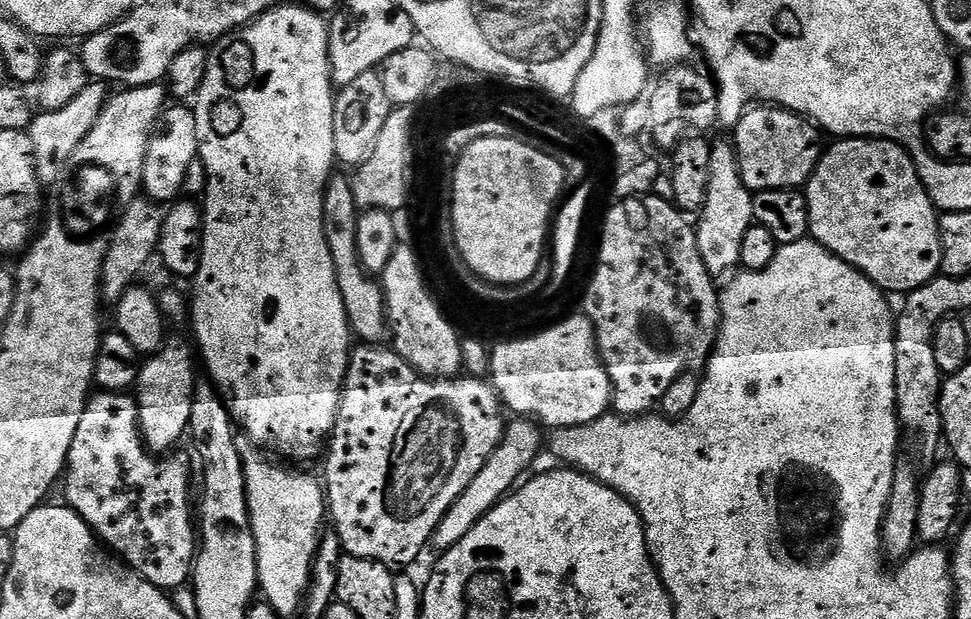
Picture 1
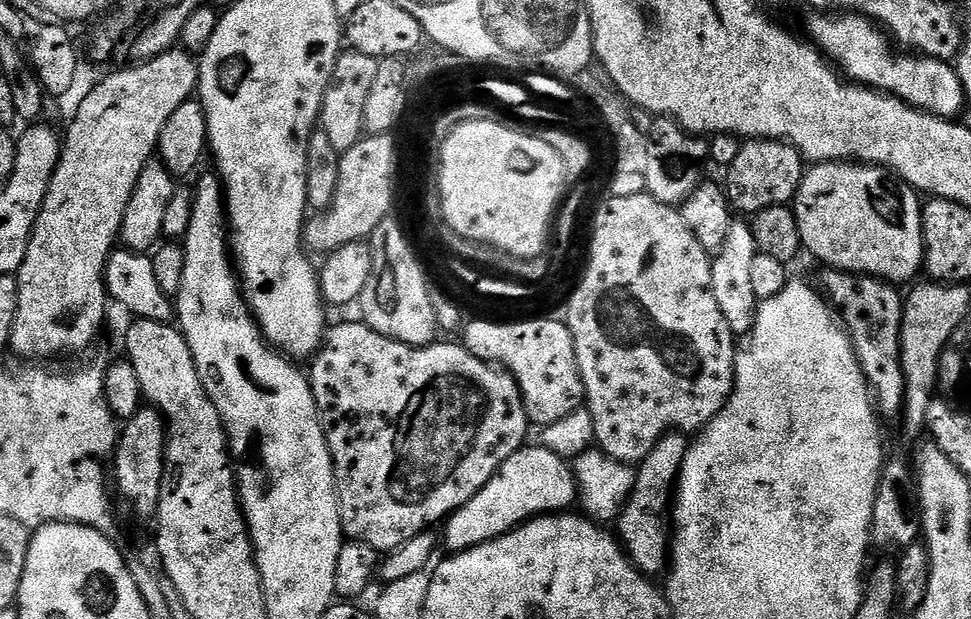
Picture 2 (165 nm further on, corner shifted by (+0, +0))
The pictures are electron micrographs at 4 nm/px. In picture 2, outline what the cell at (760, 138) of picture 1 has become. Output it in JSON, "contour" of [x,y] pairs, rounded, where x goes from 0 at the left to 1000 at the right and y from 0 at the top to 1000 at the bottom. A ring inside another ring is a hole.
{"contour":[[[771,225],[763,231],[760,255],[749,267],[750,291],[748,309],[750,323],[759,344],[778,346],[793,333],[812,330],[819,325],[820,309],[828,291],[830,260],[824,244],[805,226]]]}

